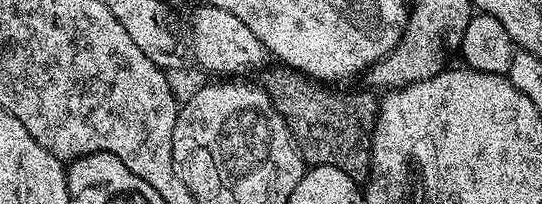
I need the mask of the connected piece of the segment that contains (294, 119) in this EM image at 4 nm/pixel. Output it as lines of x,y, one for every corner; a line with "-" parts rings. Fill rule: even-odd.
277,67
266,77
264,88
270,94
276,111
284,119
284,123
290,128
290,134
294,136
301,153
303,162
307,166
327,165
328,167
340,167
340,171
347,173
356,182
365,182
370,172
370,140
374,134
374,124
378,118
379,98
373,92
370,93
337,93
337,88
327,87
307,79
301,74
285,67

